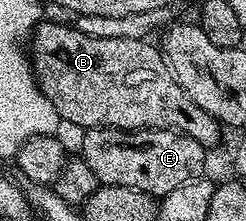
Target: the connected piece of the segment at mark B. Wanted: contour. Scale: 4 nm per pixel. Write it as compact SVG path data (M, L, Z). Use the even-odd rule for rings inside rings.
M44 20L40 25L34 28L31 34L31 40L28 42L27 49L33 52L31 55L31 68L33 71L33 79L41 94L45 96L51 103L51 107L55 107L58 118L62 122L70 121L73 125L81 125L82 130L86 129L123 129L132 131L135 129L172 129L178 133L187 133L190 137L200 141L206 147L212 147L221 137L223 132L222 126L219 124L217 118L212 117L210 113L205 113L196 103L193 98L185 92L185 88L181 86L173 72L169 70L165 63L164 56L156 44L148 45L150 42L145 39L127 39L126 37L93 37L89 33L84 33L79 27L73 29L69 25L59 25L55 21Z

